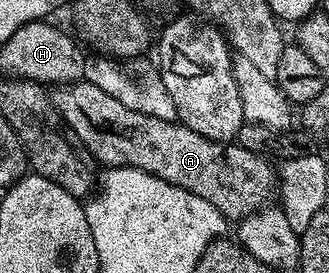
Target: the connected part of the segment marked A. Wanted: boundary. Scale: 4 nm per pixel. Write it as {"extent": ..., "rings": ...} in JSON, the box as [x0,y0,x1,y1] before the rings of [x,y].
{"extent":[49,79,277,219],"rings":[[[90,79],[75,81],[72,85],[60,85],[50,90],[49,96],[53,107],[61,115],[61,119],[67,124],[72,131],[77,135],[77,139],[85,148],[87,148],[91,156],[95,158],[96,162],[103,167],[118,167],[121,165],[128,165],[134,169],[145,171],[149,175],[157,175],[161,179],[165,179],[165,183],[173,183],[177,187],[181,187],[185,191],[189,191],[193,195],[201,195],[201,199],[205,199],[205,203],[213,203],[213,207],[217,207],[217,211],[221,211],[221,215],[228,219],[242,219],[249,216],[250,213],[256,213],[259,209],[264,208],[268,204],[267,201],[272,200],[273,194],[277,189],[277,169],[273,164],[270,165],[266,161],[264,154],[254,153],[253,150],[246,150],[245,147],[236,143],[224,143],[222,141],[210,141],[201,135],[197,135],[197,131],[193,131],[188,125],[180,123],[178,120],[172,119],[166,121],[160,117],[154,117],[148,113],[143,113],[139,109],[130,109],[125,107],[125,103],[121,103],[121,99],[113,99],[113,95],[109,95],[103,90],[102,84],[96,83],[95,85]]]}

